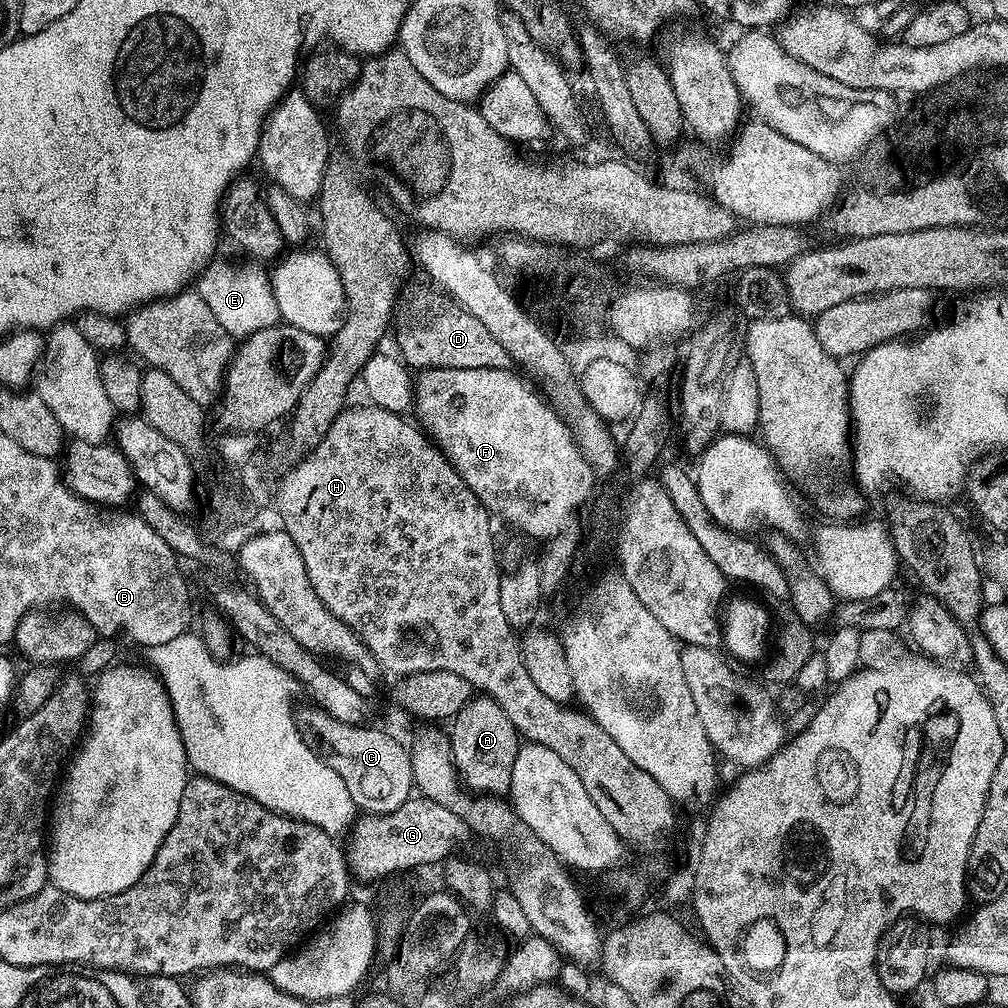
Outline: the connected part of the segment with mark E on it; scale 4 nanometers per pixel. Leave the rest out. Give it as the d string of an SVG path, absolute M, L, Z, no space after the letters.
M209 263L203 269L204 277L202 272L198 291L206 306L210 306L214 318L218 318L221 329L227 335L229 332L232 336L238 336L237 338L245 338L263 328L276 326L281 317L269 281L258 280L250 274L242 276L238 272L227 272L216 263Z

